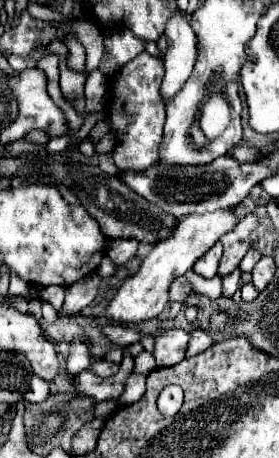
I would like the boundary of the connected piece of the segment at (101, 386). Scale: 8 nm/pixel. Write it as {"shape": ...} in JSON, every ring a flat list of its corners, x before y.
{"shape":[[125,349,118,374,110,378,100,378,92,370,82,370,78,376,74,376,74,380,68,380,68,382,74,392,82,392,86,396,92,396,94,400,118,398,122,394,126,376,132,372,132,366,134,366,134,358]]}

